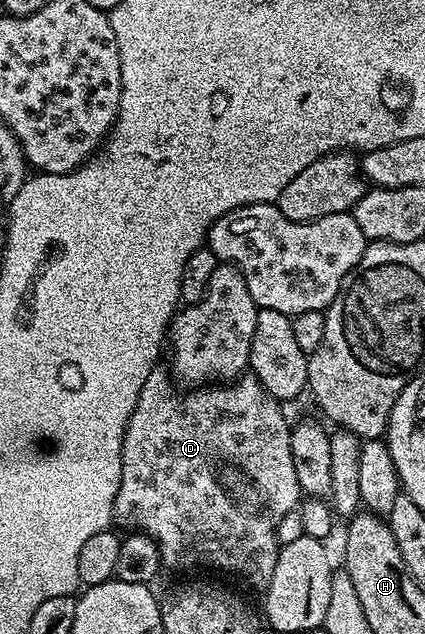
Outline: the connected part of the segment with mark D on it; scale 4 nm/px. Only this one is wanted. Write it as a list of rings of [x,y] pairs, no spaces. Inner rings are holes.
[[[154,368],[151,376],[143,384],[143,392],[139,392],[139,400],[129,417],[129,423],[123,436],[123,452],[121,453],[121,483],[119,492],[113,501],[113,517],[116,525],[126,526],[129,532],[140,532],[149,535],[157,543],[157,551],[161,554],[161,566],[170,566],[173,570],[218,570],[221,574],[230,574],[233,578],[242,578],[257,592],[264,592],[271,584],[271,576],[275,573],[279,543],[277,525],[287,512],[298,509],[303,495],[299,488],[299,480],[295,480],[295,460],[291,460],[291,422],[285,419],[282,403],[270,396],[254,378],[246,372],[228,384],[206,384],[200,388],[190,389],[189,394],[177,394],[178,387],[168,369]]]

